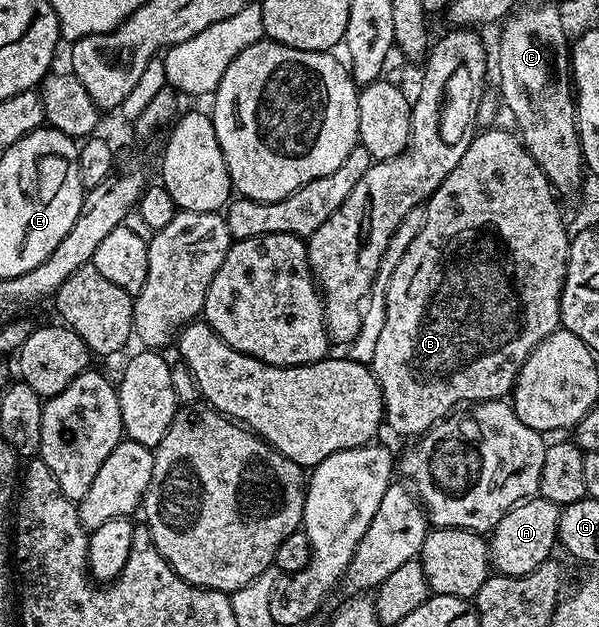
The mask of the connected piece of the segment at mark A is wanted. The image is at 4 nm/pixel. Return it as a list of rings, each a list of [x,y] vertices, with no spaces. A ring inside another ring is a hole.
[[[541,496],[528,497],[522,505],[514,505],[495,525],[489,533],[491,550],[491,568],[496,574],[505,577],[529,575],[541,563],[551,556],[551,548],[556,548],[559,532],[560,506],[549,503],[549,499]]]

